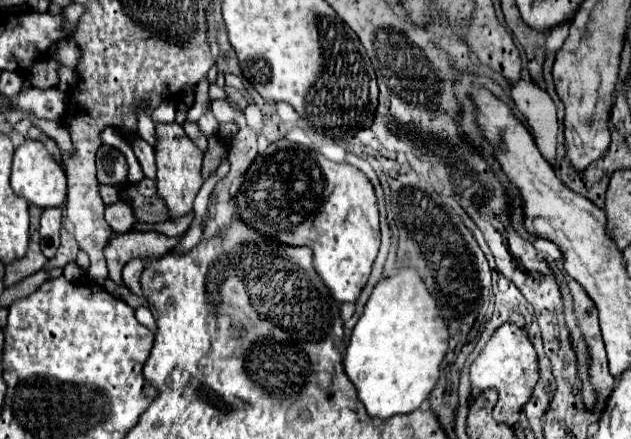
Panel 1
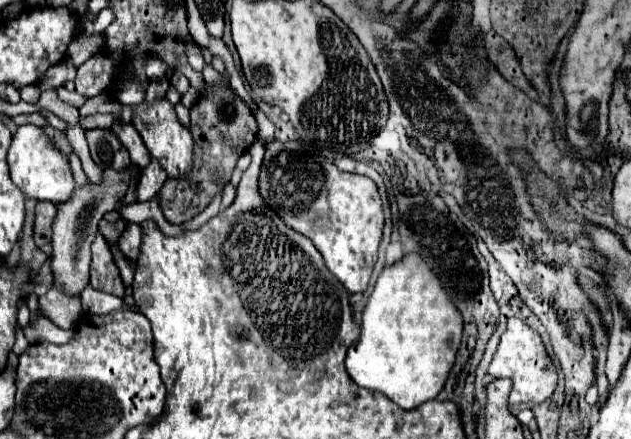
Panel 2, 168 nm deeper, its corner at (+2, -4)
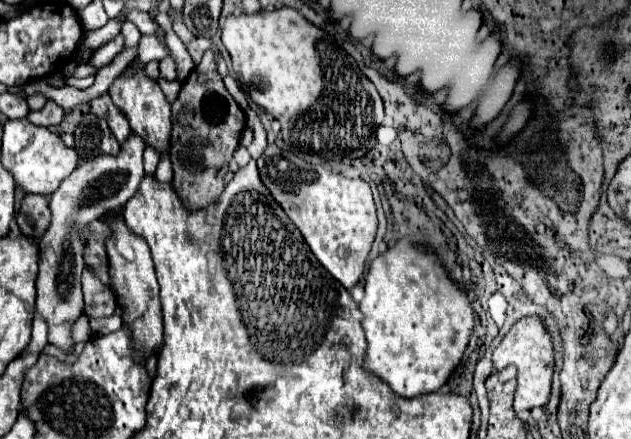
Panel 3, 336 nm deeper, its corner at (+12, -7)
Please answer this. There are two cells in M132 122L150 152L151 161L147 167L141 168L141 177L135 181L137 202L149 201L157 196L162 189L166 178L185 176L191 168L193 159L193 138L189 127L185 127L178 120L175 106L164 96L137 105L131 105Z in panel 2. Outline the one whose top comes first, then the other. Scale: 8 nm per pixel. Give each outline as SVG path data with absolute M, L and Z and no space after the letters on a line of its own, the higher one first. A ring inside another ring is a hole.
M164 96L152 102L144 100L137 105L131 105L131 110L133 110L131 125L134 125L142 136L151 158L162 164L167 178L187 175L193 159L193 138L189 127L185 127L178 120L175 106Z
M151 158L147 167L141 168L141 177L135 181L137 202L149 201L157 196L166 181L166 170L155 158Z

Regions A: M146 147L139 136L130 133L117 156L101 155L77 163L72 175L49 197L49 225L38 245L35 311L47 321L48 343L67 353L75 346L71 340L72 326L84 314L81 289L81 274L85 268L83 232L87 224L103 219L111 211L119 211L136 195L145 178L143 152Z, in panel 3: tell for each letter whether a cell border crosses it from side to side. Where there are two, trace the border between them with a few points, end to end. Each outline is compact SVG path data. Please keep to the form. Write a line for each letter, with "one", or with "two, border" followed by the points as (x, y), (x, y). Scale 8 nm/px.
A: one

